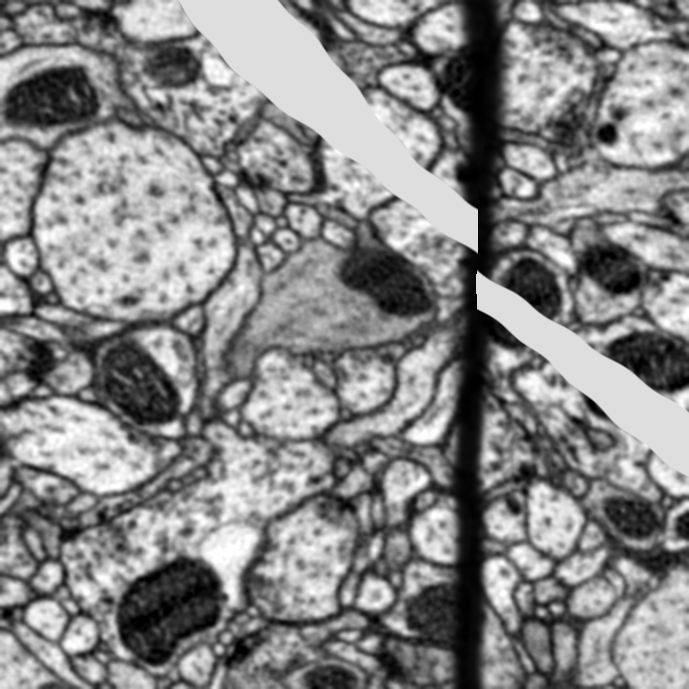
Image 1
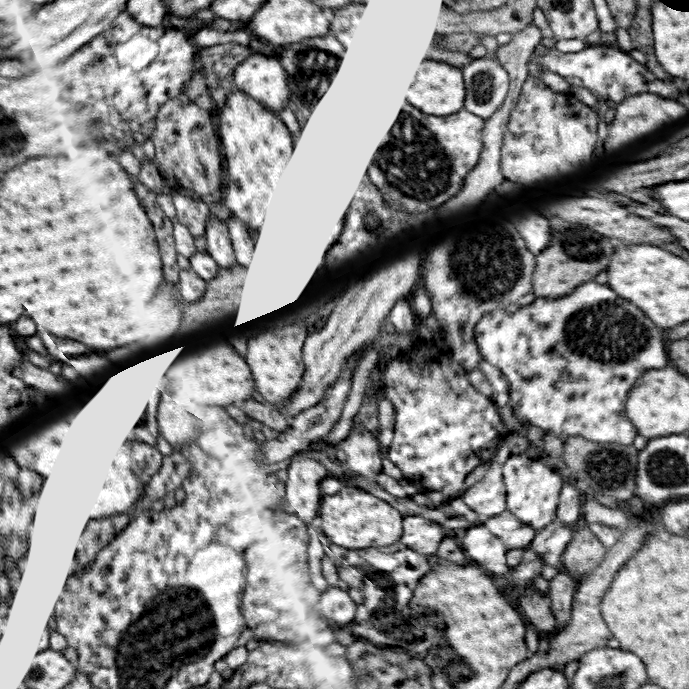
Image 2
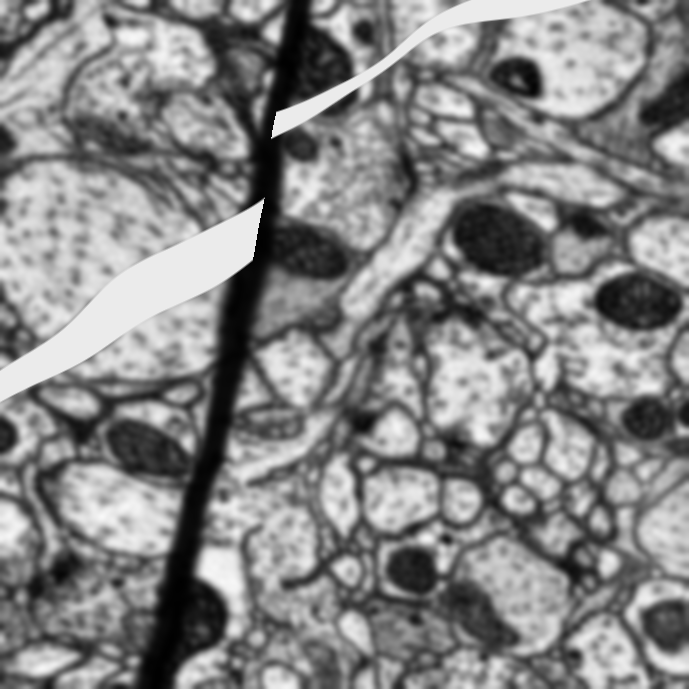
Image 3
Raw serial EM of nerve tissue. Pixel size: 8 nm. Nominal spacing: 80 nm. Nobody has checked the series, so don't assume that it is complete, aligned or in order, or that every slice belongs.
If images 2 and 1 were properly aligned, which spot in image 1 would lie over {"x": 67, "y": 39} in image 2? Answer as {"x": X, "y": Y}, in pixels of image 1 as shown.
{"x": 156, "y": 34}

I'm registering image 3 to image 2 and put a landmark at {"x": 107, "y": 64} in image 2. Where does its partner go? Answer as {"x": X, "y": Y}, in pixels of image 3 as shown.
{"x": 118, "y": 85}

